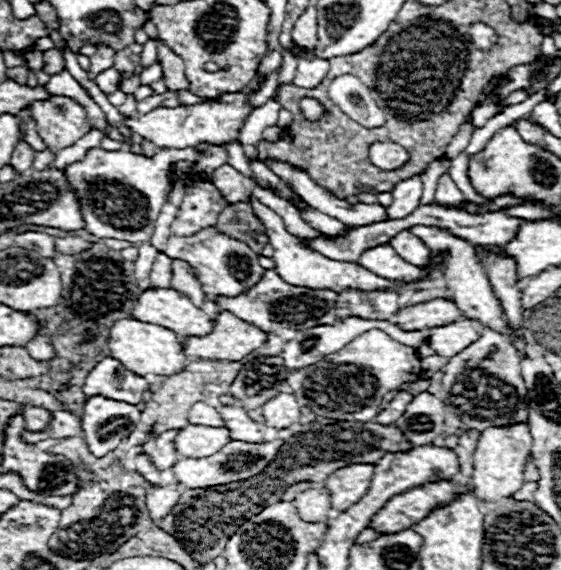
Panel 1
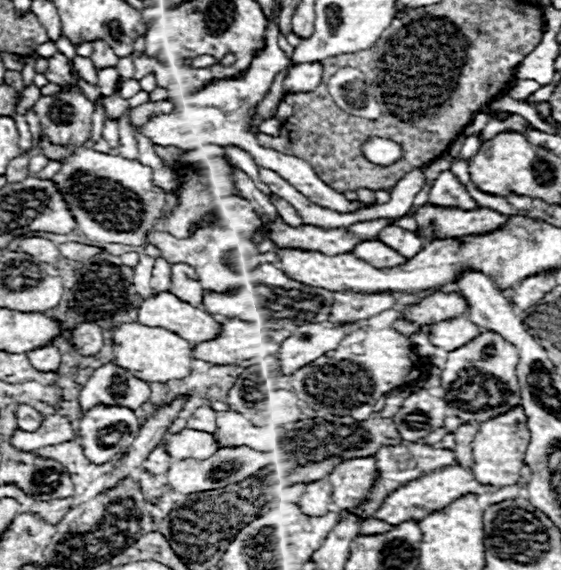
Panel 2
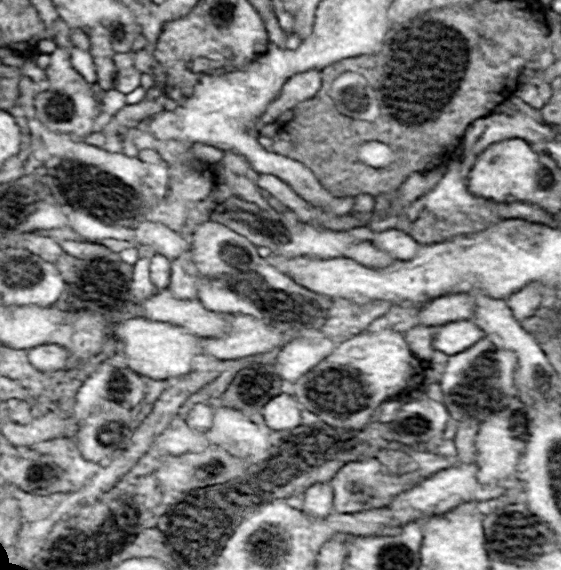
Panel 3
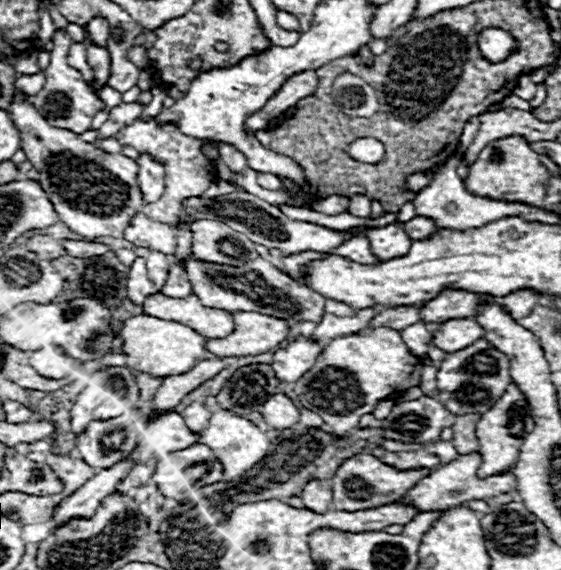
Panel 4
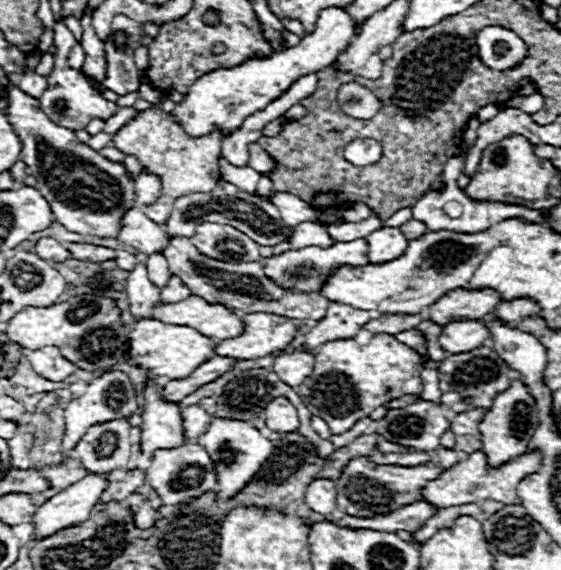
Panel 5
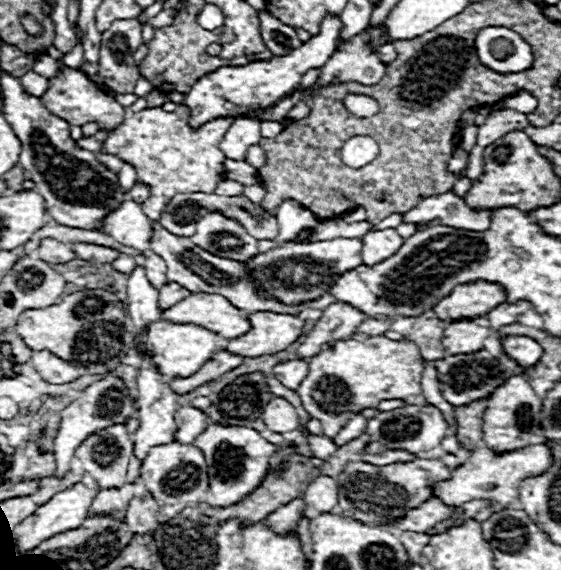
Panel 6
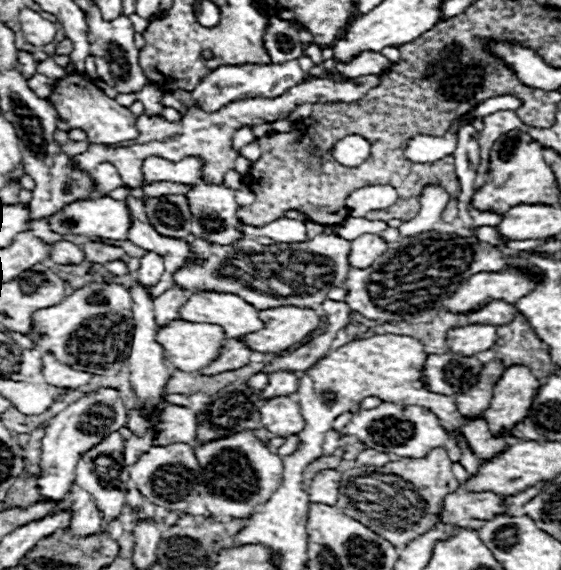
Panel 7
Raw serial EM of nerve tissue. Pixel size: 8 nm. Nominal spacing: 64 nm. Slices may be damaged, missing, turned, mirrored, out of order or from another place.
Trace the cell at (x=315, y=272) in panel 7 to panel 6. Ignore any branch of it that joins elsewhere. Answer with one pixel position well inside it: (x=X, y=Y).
(x=301, y=272)

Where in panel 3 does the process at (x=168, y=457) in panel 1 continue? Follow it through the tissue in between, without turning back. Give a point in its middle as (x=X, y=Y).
(x=150, y=463)

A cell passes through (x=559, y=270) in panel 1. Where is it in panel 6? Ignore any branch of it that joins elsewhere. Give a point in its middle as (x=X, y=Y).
(x=505, y=314)

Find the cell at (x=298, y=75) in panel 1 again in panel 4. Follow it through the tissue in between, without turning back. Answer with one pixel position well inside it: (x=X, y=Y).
(x=300, y=87)

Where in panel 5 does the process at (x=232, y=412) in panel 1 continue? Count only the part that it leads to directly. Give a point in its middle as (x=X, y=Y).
(x=239, y=450)

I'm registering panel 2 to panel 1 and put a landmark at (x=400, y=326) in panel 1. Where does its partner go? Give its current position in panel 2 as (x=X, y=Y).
(x=399, y=322)

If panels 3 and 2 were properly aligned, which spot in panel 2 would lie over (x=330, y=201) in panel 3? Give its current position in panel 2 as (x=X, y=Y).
(x=329, y=197)

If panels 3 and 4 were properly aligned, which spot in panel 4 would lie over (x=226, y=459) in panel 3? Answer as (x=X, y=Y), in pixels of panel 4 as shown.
(x=224, y=457)

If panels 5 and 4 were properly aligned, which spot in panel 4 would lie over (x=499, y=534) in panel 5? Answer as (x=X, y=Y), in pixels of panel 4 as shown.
(x=497, y=532)

